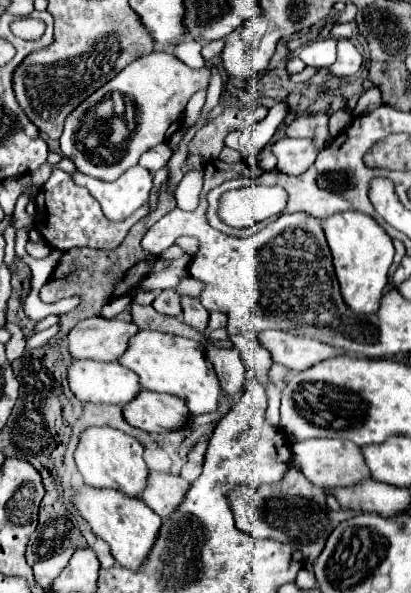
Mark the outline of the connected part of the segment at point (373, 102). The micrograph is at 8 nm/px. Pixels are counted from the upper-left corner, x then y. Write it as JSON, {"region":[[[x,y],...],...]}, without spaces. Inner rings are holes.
{"region":[[[372,86],[372,88],[368,88],[368,90],[358,98],[358,102],[356,102],[352,114],[354,114],[354,116],[364,116],[364,114],[376,110],[378,106],[382,106],[380,90],[378,90],[376,86]]]}

